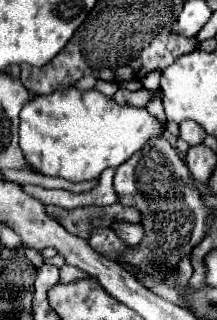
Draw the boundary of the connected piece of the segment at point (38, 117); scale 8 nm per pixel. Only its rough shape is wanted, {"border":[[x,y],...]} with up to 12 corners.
{"border":[[94,88],[34,94],[20,148],[38,174],[98,180],[158,134]]}

